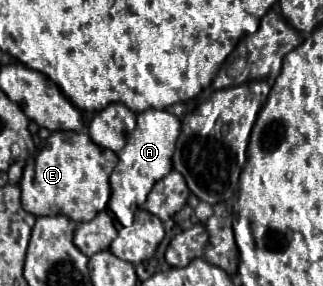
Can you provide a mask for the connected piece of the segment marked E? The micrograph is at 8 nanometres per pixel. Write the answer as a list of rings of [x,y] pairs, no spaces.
[[[54,131],[46,139],[42,151],[26,161],[20,179],[22,207],[40,215],[66,215],[72,221],[90,221],[106,209],[110,199],[110,175],[118,163],[118,155],[98,147],[86,131]]]

